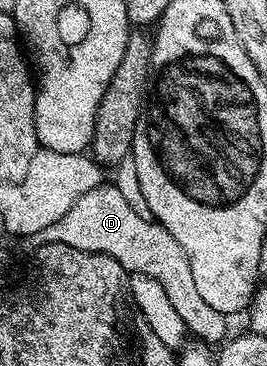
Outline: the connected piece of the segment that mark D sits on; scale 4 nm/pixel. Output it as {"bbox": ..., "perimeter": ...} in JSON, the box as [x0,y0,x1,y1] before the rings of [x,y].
{"bbox":[24,182,228,346],"perimeter":[[[103,182],[88,190],[84,198],[76,198],[72,210],[68,210],[68,214],[64,214],[60,222],[52,222],[52,226],[25,237],[24,244],[30,250],[49,244],[63,244],[76,250],[114,256],[116,262],[120,262],[120,266],[124,266],[127,272],[139,272],[148,278],[156,278],[156,282],[164,286],[164,294],[168,294],[176,314],[180,314],[191,337],[196,336],[194,338],[207,346],[221,345],[227,339],[228,317],[200,298],[196,291],[196,282],[192,282],[188,258],[184,250],[180,250],[180,242],[176,242],[176,238],[172,238],[172,234],[168,234],[168,230],[164,230],[164,226],[157,220],[140,218],[140,214],[136,214],[136,210],[128,206],[124,194],[120,194],[113,183]]]}

